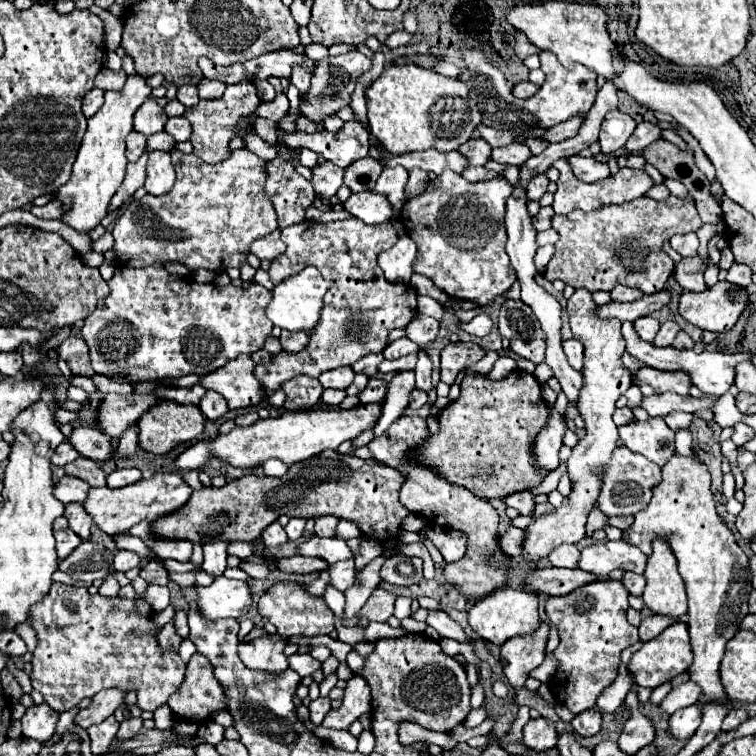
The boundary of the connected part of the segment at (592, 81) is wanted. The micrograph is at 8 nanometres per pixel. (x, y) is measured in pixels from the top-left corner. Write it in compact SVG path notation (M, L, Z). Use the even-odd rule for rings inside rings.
M541 51L539 57L541 57L541 69L543 73L547 73L547 91L539 91L533 97L513 101L515 107L495 107L493 111L489 111L487 109L489 105L483 105L483 111L481 111L483 125L525 133L533 127L553 127L577 113L587 113L591 109L597 93L597 75L583 65L577 65L577 71L569 71L549 51Z

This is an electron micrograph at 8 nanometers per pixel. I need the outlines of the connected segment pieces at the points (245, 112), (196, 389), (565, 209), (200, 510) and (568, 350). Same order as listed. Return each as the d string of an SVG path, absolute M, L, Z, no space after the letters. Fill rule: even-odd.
M237 83L237 85L229 85L225 95L215 99L215 101L199 101L195 107L189 107L185 109L185 117L189 119L191 127L193 127L193 133L191 133L191 143L193 143L193 153L197 157L201 157L203 161L207 163L219 163L219 161L225 161L229 157L229 139L233 135L243 135L243 133L237 133L235 131L235 125L239 123L241 117L249 117L253 115L255 107L259 105L261 101L257 99L257 89L255 85L251 83Z
M193 385L193 387L181 387L181 389L157 389L157 395L161 399L169 399L175 403L191 403L191 405L199 405L201 397L205 395L205 389L201 385Z
M557 159L557 165L555 165L561 173L561 177L557 179L557 191L555 191L555 201L553 201L553 209L555 213L561 213L561 215L567 215L571 213L573 209L585 209L585 211L593 211L593 209L599 209L603 205L609 205L609 203L625 203L625 201L633 201L641 195L645 195L651 187L653 187L653 179L641 171L641 169L619 169L617 175L611 175L607 179L601 179L597 183L583 183L579 181L573 171L569 169L569 161L567 159Z
M327 449L319 453L317 457L311 457L307 461L295 463L289 467L289 471L283 477L261 477L261 475L245 475L241 479L231 479L225 487L205 487L203 491L193 491L193 497L185 505L185 509L179 509L177 513L171 513L169 517L163 517L161 521L153 523L153 533L167 539L189 539L191 543L211 543L211 541L255 541L261 531L277 521L281 513L287 517L317 517L317 515L335 515L337 519L347 519L357 523L359 531L367 539L375 539L381 545L387 545L391 541L397 541L399 529L409 515L409 510L399 502L399 489L405 483L405 475L399 469L393 469L381 461L375 459L359 459L355 455L341 455L339 451Z
M569 339L569 341L563 341L563 351L569 359L569 365L577 371L581 371L581 365L583 365L583 345L577 341L577 339Z

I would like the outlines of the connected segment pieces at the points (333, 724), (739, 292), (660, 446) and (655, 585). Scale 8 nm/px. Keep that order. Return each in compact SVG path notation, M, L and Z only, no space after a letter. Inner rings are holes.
M358 675L347 681L344 690L343 705L339 709L331 709L323 725L331 729L347 729L359 715L371 712L371 690L367 682Z
M717 281L701 293L687 291L679 301L679 315L703 331L731 331L749 305L749 289Z
M649 417L647 421L631 421L619 427L621 441L635 453L645 455L649 461L663 465L673 453L673 431L659 417Z
M663 539L653 541L653 553L645 569L647 587L643 593L645 605L653 615L681 619L687 615L687 595L683 579L677 571L677 559Z

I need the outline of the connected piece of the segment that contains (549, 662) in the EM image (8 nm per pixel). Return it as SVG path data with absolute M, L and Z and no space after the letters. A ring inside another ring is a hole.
M547 655L547 659L531 673L531 677L535 677L535 679L539 679L541 683L549 683L549 679L551 679L551 675L555 673L555 667L557 667L557 661L555 661L555 657L551 657L551 655Z

